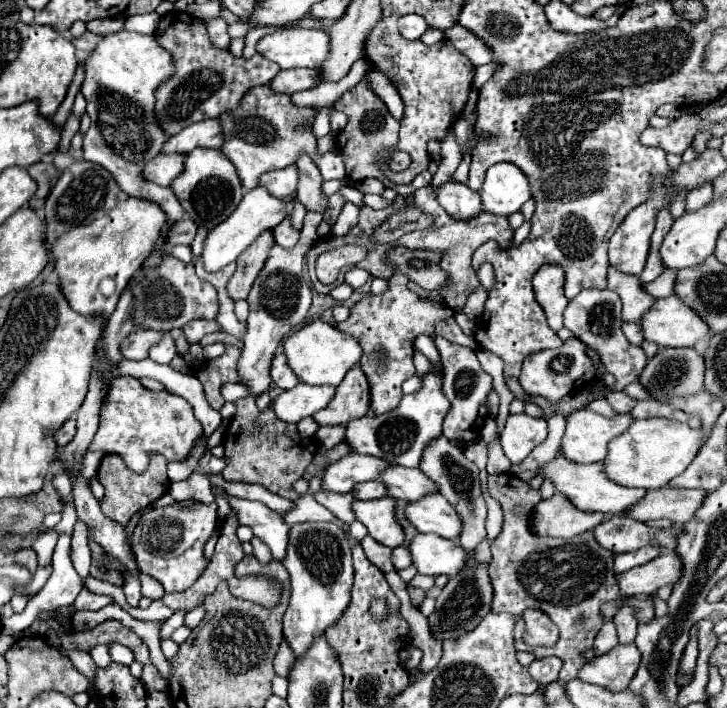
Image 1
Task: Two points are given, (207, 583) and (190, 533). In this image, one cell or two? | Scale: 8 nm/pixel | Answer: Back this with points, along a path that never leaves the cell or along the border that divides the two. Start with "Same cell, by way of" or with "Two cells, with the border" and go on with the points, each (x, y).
Two cells, with the border (166, 594), (177, 594), (189, 589), (207, 568), (208, 560)

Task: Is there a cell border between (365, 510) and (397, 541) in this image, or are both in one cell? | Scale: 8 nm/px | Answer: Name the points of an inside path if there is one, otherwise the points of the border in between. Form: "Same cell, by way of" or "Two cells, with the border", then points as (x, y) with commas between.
Same cell, by way of (382, 523)

